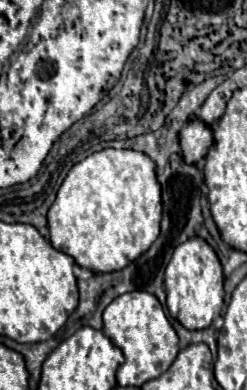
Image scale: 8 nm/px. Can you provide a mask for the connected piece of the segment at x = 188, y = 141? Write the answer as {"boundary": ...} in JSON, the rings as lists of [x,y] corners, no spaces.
{"boundary":[[[194,118],[180,130],[180,150],[186,164],[196,164],[202,160],[212,146],[212,132],[210,128]]]}

